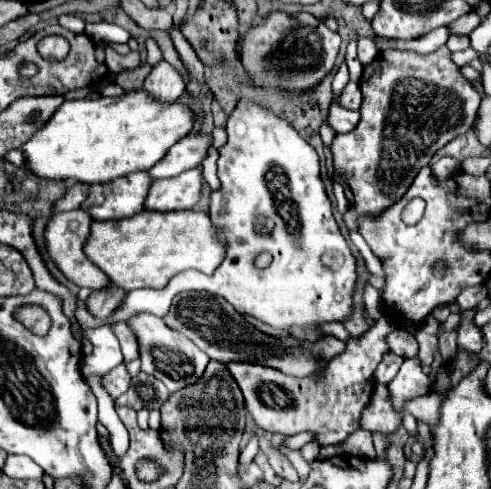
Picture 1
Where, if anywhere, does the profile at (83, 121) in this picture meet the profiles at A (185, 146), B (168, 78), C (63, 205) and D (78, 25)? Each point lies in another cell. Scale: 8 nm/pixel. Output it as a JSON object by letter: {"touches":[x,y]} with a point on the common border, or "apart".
{"A":{"touches":[167,150]},"B":{"touches":[156,99]},"C":{"touches":[79,182]},"D":"apart"}

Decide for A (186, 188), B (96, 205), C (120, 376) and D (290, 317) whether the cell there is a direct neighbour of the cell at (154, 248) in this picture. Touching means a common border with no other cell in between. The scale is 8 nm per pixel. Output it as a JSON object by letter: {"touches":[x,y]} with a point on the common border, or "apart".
{"A":{"touches":[168,210]},"B":{"touches":[118,218]},"C":"apart","D":{"touches":[216,239]}}

